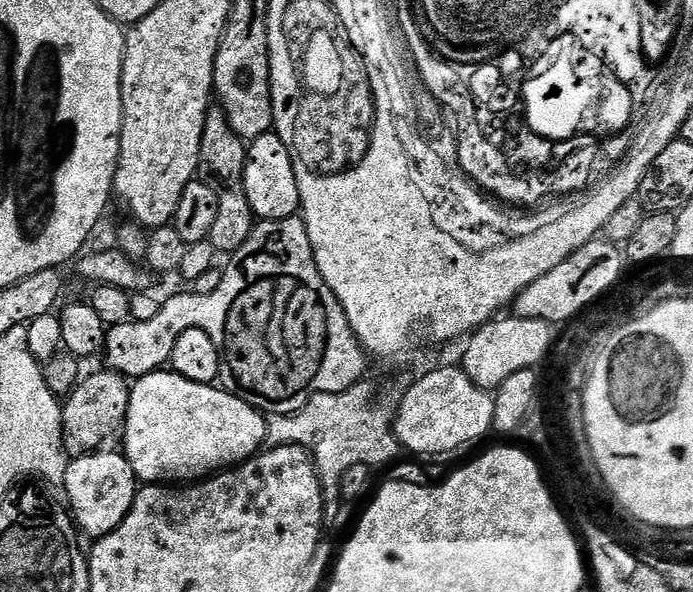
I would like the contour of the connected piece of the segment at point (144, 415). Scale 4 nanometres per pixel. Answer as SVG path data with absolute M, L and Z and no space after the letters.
M157 370L141 376L137 384L134 392L137 397L140 395L140 401L135 401L134 416L137 416L136 424L140 427L140 436L136 436L131 426L125 427L122 432L122 451L128 457L137 481L145 485L161 482L196 482L221 470L243 464L245 460L252 459L261 451L268 435L265 417L237 396L233 396L231 391L224 389L223 392L220 386L190 382L171 370Z

